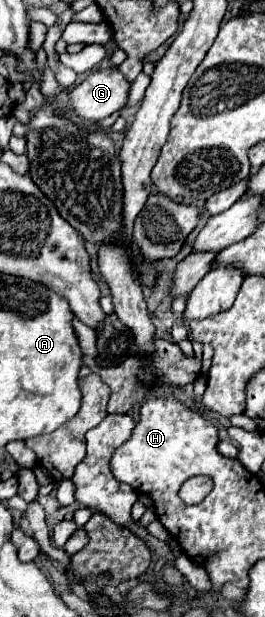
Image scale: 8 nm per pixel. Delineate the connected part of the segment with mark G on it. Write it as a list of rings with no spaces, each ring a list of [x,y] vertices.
[[[116,69],[90,73],[70,91],[70,109],[86,121],[102,121],[128,103],[130,81]]]

